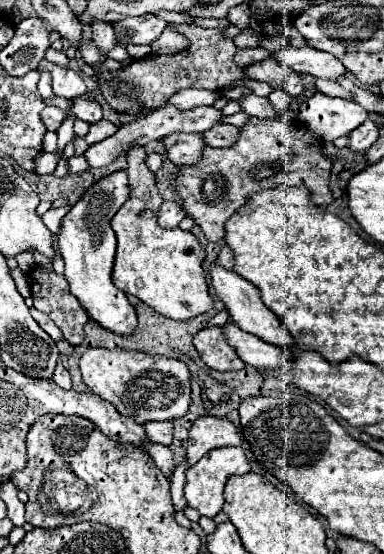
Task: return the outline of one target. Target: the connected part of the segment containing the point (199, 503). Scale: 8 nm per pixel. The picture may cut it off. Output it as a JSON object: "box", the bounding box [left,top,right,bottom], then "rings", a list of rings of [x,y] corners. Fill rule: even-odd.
{"box":[184,447,250,519],"rings":[[[220,447],[220,449],[208,451],[196,465],[186,469],[184,495],[186,495],[188,505],[204,517],[210,517],[210,519],[216,517],[222,511],[222,505],[224,505],[222,491],[224,491],[224,485],[226,485],[228,477],[244,475],[248,471],[250,471],[250,465],[246,461],[246,455],[242,451],[242,447]]]}

